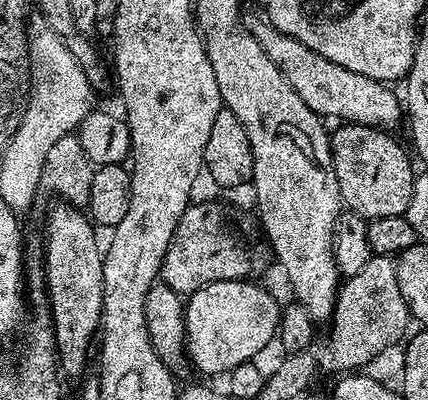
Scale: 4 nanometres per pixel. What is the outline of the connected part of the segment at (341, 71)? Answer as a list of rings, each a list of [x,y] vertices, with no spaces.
[[[269,21],[250,22],[248,29],[254,35],[256,41],[262,45],[264,52],[284,72],[284,76],[296,92],[300,92],[300,98],[319,116],[332,114],[340,116],[339,119],[351,122],[363,122],[365,126],[377,126],[379,128],[394,128],[398,121],[404,118],[404,102],[394,91],[395,87],[388,82],[372,76],[364,76],[360,72],[352,72],[352,68],[344,68],[324,56],[314,54],[300,40],[292,36],[282,34]]]

